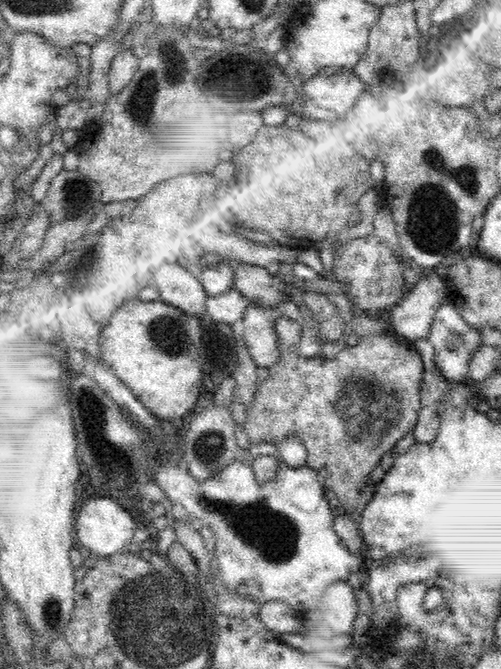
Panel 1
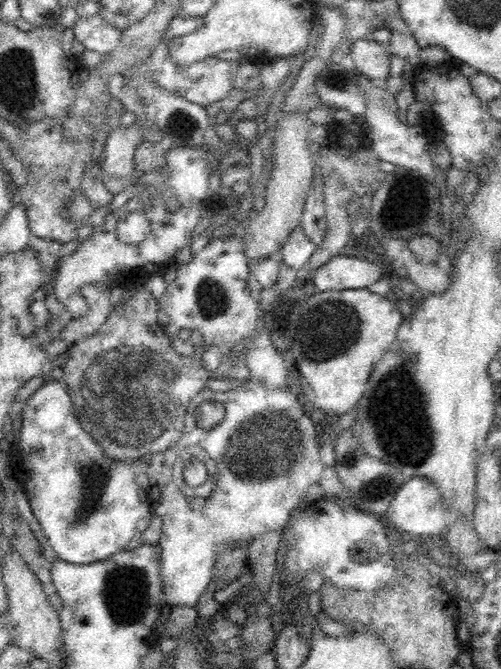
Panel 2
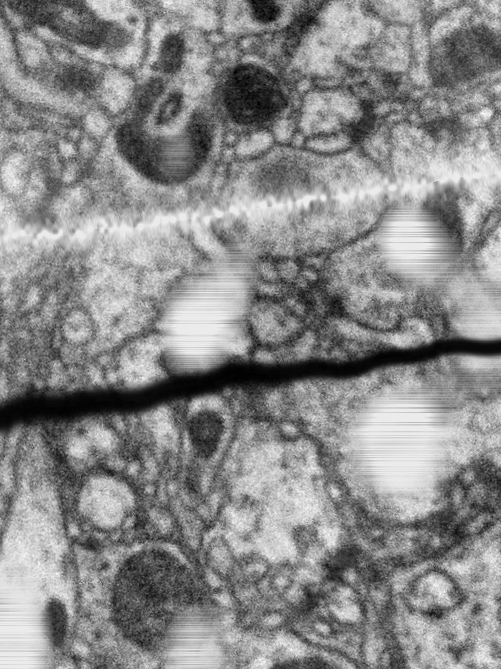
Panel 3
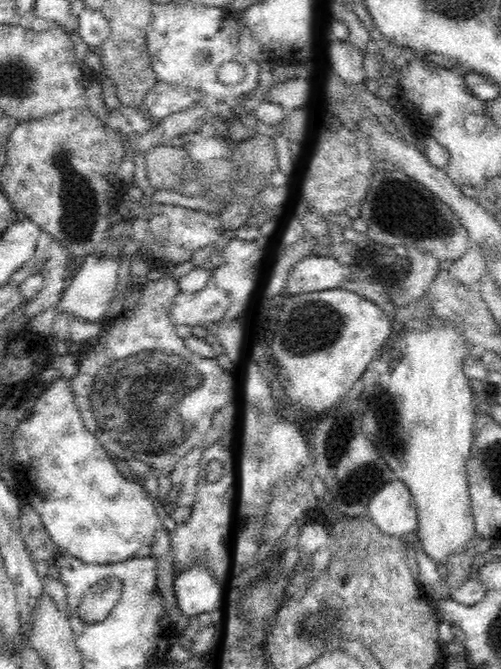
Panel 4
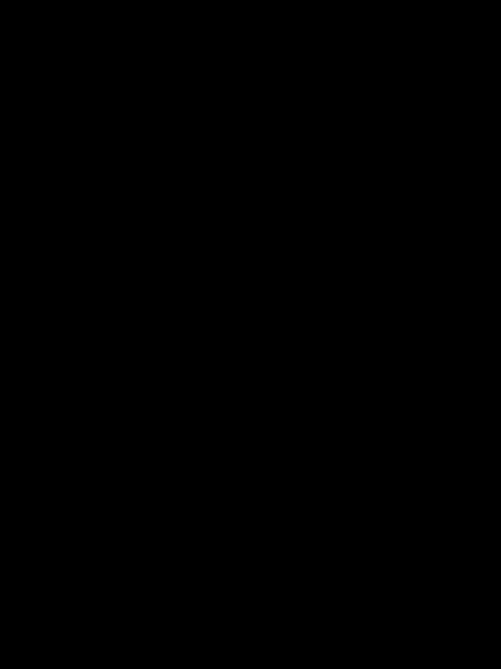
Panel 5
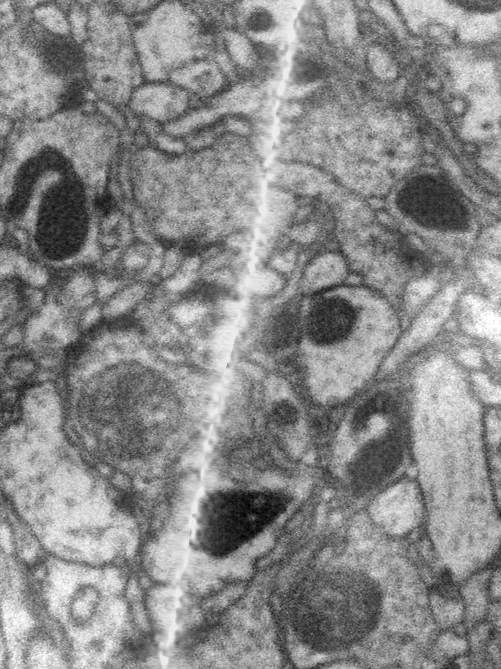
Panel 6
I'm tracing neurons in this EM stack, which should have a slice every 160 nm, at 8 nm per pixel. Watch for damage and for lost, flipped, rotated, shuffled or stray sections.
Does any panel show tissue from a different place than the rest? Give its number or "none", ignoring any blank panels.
none

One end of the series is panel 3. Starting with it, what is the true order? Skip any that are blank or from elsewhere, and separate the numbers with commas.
3, 1, 6, 4, 2

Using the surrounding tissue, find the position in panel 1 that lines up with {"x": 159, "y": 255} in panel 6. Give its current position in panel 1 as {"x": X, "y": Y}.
{"x": 332, "y": 250}

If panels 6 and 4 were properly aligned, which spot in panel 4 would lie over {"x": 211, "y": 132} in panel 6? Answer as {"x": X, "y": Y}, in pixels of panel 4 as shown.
{"x": 237, "y": 126}

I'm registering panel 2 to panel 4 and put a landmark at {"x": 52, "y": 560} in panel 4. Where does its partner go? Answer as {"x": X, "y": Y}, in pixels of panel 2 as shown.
{"x": 40, "y": 558}

